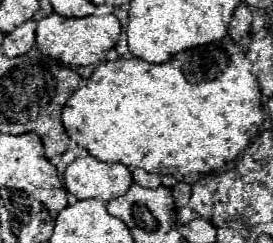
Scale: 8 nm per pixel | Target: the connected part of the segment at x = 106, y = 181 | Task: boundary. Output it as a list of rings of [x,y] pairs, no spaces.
[[[71,138],[68,149],[75,154],[75,160],[65,170],[65,188],[77,200],[95,198],[107,202],[127,192],[131,184],[131,170],[127,166],[97,160]]]

